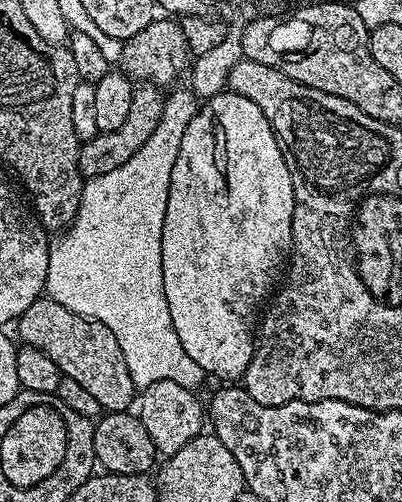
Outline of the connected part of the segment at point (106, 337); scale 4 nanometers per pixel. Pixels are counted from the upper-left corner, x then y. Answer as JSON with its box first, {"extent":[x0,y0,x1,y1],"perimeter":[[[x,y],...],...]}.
{"extent":[17,296,137,412],"perimeter":[[[41,296],[17,319],[19,334],[28,347],[48,354],[59,365],[63,378],[72,378],[97,399],[107,412],[123,412],[136,401],[137,388],[129,376],[129,368],[121,356],[117,340],[100,322],[82,318],[53,299]]]}

